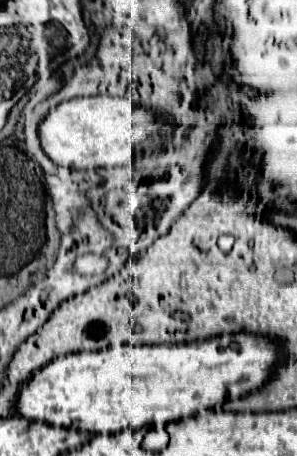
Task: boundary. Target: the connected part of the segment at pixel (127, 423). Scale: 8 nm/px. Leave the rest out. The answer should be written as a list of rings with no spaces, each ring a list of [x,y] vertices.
[[[251,332],[223,334],[191,344],[125,344],[99,352],[79,352],[57,358],[35,372],[19,392],[17,412],[27,420],[43,420],[91,434],[165,426],[243,398],[247,392],[257,392],[263,380],[271,380],[275,360],[279,360],[279,344],[251,336]]]

